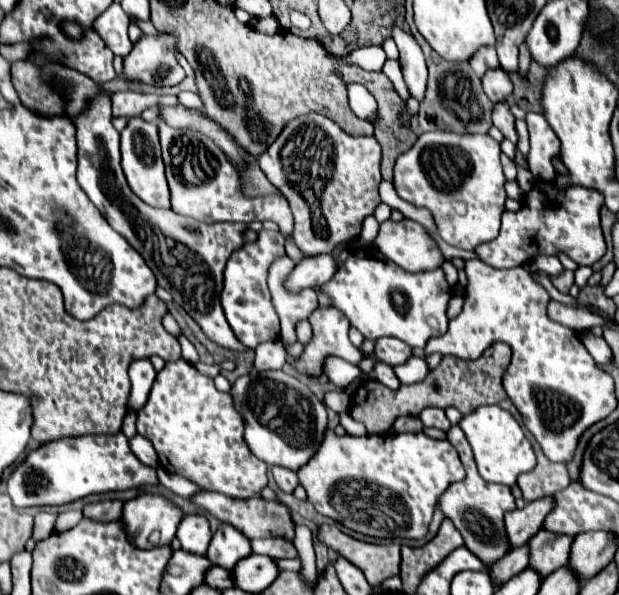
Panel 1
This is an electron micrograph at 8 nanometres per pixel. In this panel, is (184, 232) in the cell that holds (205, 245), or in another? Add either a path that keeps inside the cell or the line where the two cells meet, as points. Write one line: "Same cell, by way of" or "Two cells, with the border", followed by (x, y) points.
Same cell, by way of (192, 245)

